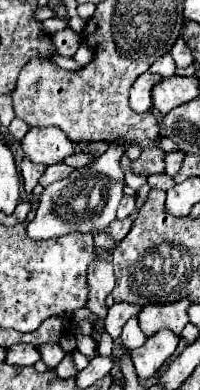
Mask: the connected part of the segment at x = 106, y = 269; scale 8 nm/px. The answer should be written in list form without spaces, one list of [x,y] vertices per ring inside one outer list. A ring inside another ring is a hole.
[[[95,258],[95,262],[91,264],[89,272],[87,272],[87,284],[89,284],[89,298],[85,308],[97,318],[93,322],[95,332],[103,334],[105,326],[103,320],[107,316],[107,306],[105,306],[105,298],[111,294],[113,286],[115,286],[115,276],[113,276],[113,264],[103,264]]]

